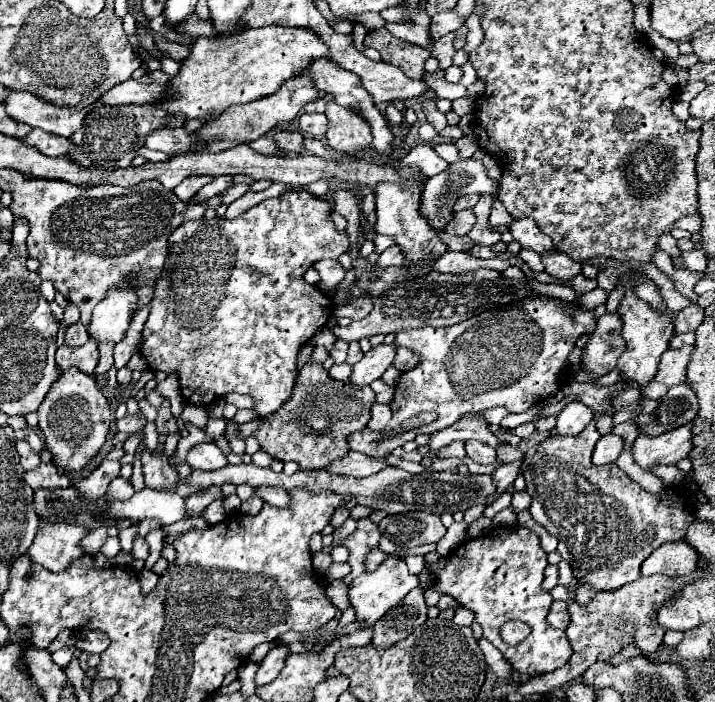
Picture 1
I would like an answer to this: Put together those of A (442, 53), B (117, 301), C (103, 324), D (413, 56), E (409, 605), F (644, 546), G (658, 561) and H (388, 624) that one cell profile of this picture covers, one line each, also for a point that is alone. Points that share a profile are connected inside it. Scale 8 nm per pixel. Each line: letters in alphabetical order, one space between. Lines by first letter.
A
B C
D
E H
F
G

